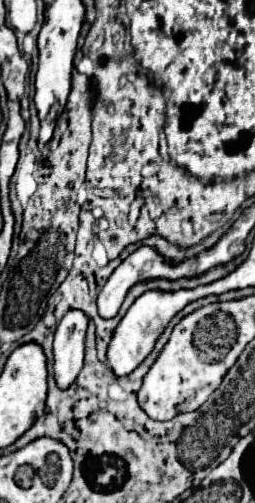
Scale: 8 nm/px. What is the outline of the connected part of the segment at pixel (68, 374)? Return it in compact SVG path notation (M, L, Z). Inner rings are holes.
M69 310L55 332L55 382L59 388L69 388L83 368L87 316L81 310Z

